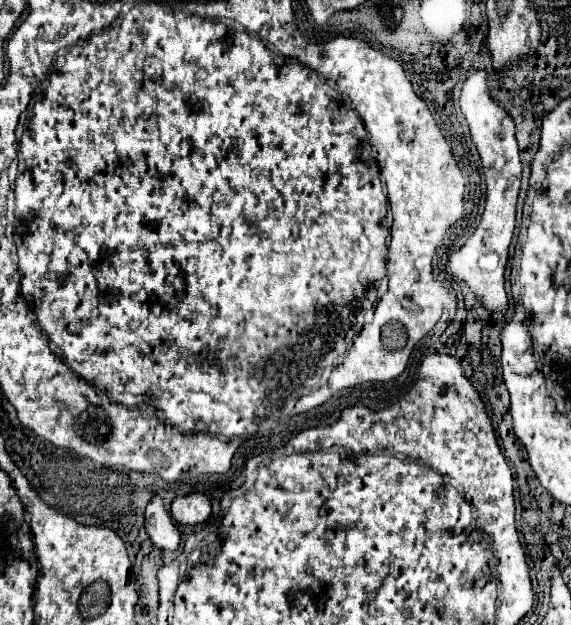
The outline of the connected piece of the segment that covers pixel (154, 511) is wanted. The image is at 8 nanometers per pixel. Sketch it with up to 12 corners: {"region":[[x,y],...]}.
{"region":[[159,496],[147,504],[145,530],[161,550],[179,548],[179,530]]}

